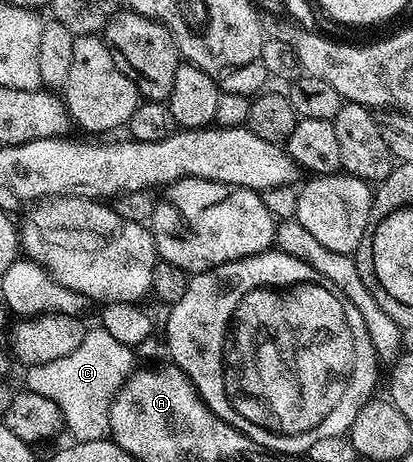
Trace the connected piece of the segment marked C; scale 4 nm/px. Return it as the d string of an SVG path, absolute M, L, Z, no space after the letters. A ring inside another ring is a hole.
M107 327L89 328L74 351L50 363L27 368L27 390L43 395L60 408L63 428L73 442L103 441L109 436L110 407L124 380L134 372L132 365L133 346L123 345L110 335Z

